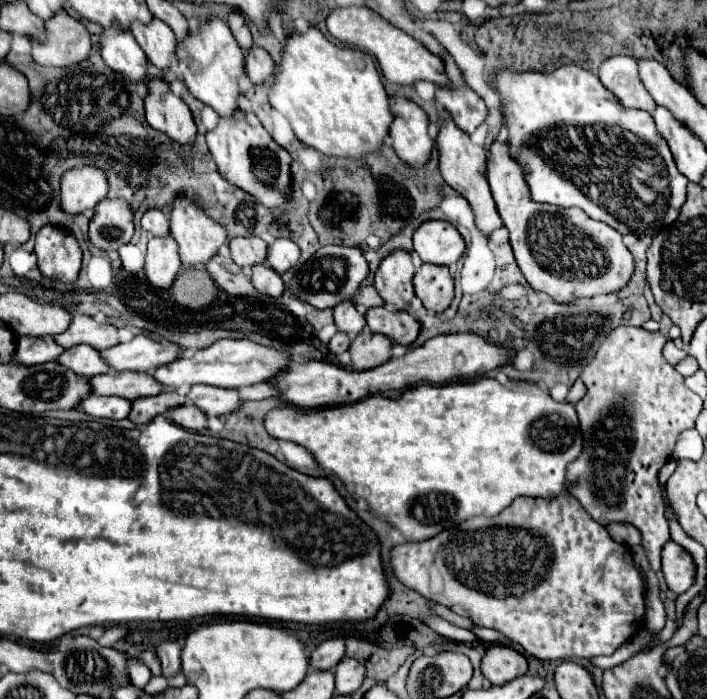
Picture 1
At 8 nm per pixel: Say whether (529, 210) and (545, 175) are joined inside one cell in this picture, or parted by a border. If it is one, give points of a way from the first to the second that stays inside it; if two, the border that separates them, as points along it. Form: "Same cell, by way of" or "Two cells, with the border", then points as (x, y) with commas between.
Two cells, with the border (504, 138), (508, 140), (511, 157), (523, 167), (532, 200), (558, 205), (562, 208), (576, 207), (582, 209), (591, 219), (602, 221), (610, 226)

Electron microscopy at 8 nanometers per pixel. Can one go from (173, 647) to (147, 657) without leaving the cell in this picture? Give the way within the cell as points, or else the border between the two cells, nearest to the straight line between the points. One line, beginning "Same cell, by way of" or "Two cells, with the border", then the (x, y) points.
Two cells, with the border (154, 648), (156, 650), (158, 658), (160, 659), (160, 675)

